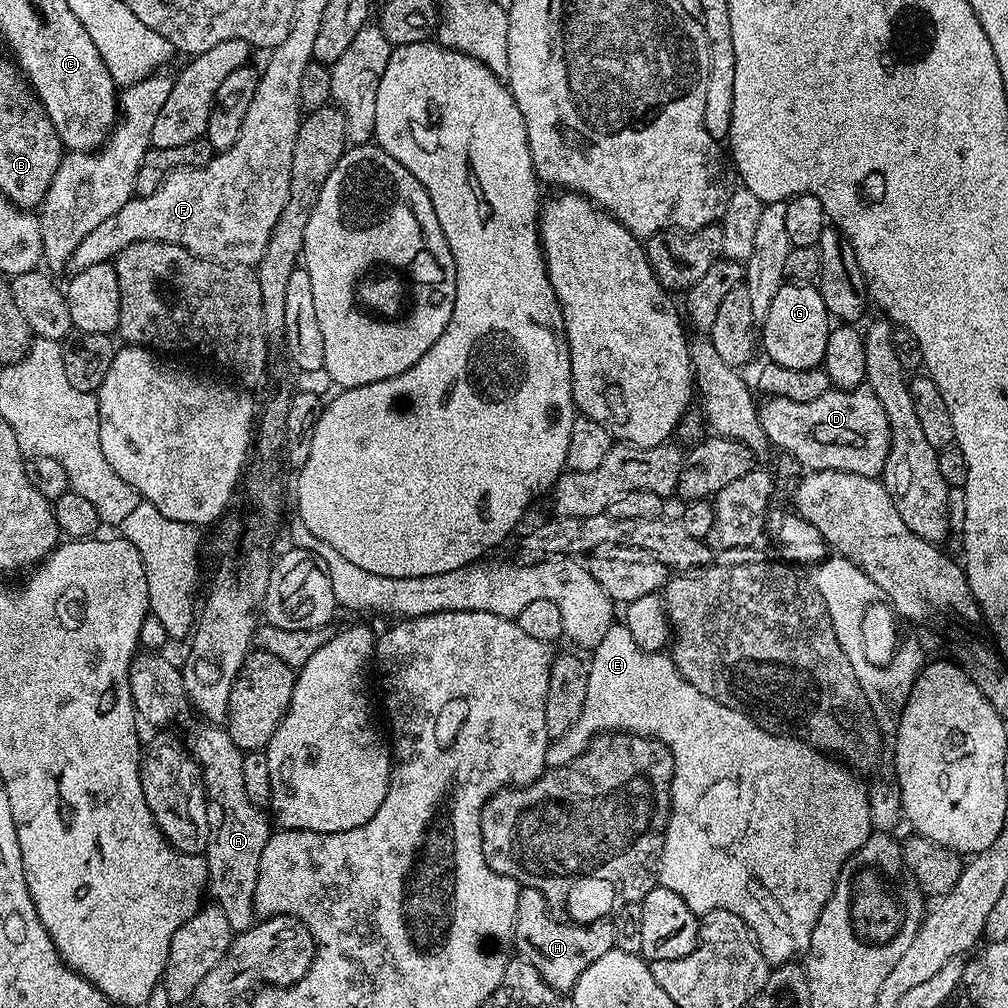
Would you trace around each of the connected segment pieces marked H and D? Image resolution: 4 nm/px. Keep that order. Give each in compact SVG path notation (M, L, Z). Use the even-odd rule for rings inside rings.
M521 888L516 911L514 948L523 959L529 960L535 966L548 985L561 994L568 994L578 982L578 978L582 978L586 966L590 966L590 962L598 962L602 954L616 946L614 926L608 918L581 926L563 919L555 920L551 914L553 915L543 894L533 888Z
M872 388L830 390L814 402L790 402L777 396L763 402L759 411L769 445L785 448L804 470L821 472L829 468L875 477L883 473L890 450L890 422Z

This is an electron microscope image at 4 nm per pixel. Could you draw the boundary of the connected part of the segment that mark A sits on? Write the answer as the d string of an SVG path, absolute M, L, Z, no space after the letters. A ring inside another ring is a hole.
M199 723L189 726L186 748L200 766L207 801L214 809L214 823L206 847L206 875L210 896L212 892L211 899L226 914L233 933L245 932L254 923L252 899L254 886L258 882L262 846L266 846L270 835L269 817L254 807L250 798L246 798L246 786L242 779L244 753L238 746L234 746L227 727L219 723Z

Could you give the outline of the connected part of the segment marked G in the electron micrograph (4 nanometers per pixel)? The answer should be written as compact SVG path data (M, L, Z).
M785 282L778 294L774 294L774 302L770 302L770 310L764 315L762 327L764 352L771 363L790 366L790 370L806 370L823 365L830 317L820 297L819 287Z

